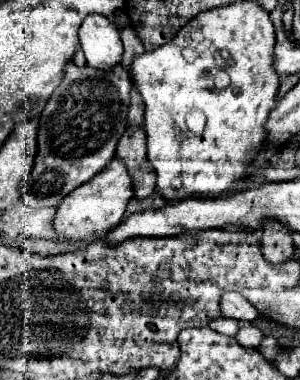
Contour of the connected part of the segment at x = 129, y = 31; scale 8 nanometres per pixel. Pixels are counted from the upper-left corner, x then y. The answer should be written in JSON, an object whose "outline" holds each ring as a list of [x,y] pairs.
{"outline":[[[124,26],[120,30],[120,36],[122,36],[122,42],[124,42],[124,54],[122,54],[122,66],[128,70],[128,66],[132,64],[134,56],[140,56],[144,54],[144,44],[138,40],[136,32],[132,26]]]}

